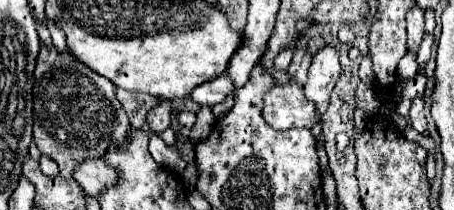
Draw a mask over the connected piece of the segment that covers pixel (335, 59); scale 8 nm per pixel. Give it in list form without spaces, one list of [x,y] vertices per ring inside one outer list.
[[[325,44],[319,48],[319,52],[313,56],[311,68],[309,68],[309,78],[305,82],[305,96],[315,102],[319,114],[325,112],[329,106],[329,94],[339,80],[341,74],[341,62],[339,62],[339,52],[331,46]]]

